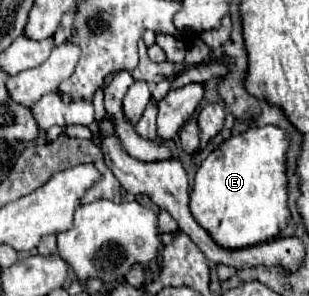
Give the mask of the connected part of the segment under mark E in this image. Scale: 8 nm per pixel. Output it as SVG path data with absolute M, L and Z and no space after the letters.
M277 126L249 128L243 134L227 138L217 150L213 150L199 166L191 190L191 212L195 220L221 244L221 248L249 248L261 244L261 240L273 240L287 226L291 214L287 210L287 178L285 178L285 152L289 140L285 130Z

